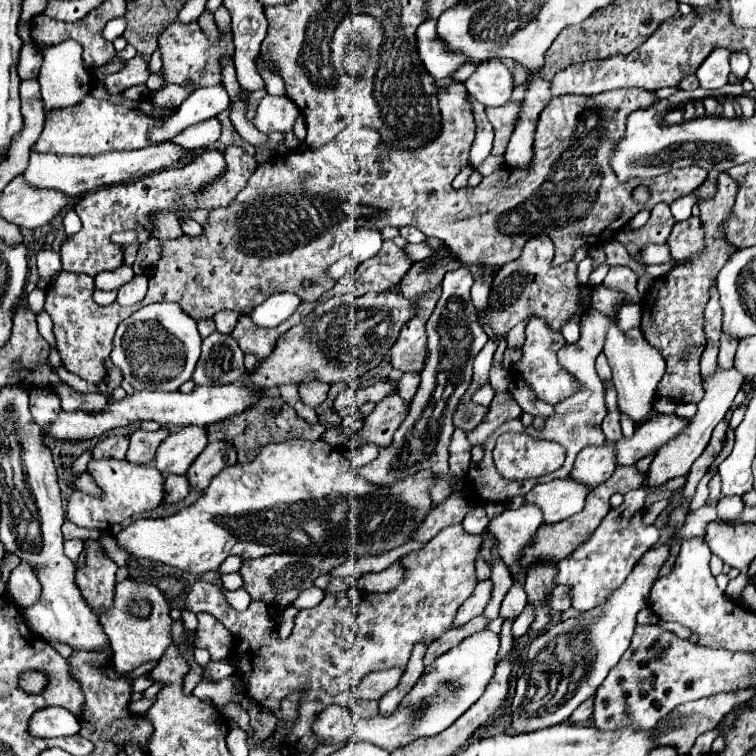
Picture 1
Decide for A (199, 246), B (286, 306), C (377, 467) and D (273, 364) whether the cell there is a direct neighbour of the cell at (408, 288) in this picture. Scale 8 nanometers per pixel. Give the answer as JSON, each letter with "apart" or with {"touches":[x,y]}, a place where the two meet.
{"A":{"touches":[439,240]},"B":"apart","C":{"touches":[446,272]},"D":{"touches":[404,295]}}

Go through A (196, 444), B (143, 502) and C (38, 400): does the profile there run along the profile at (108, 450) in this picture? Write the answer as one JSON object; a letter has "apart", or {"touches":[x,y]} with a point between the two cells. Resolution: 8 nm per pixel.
{"A":"apart","B":{"touches":[110,458]},"C":"apart"}

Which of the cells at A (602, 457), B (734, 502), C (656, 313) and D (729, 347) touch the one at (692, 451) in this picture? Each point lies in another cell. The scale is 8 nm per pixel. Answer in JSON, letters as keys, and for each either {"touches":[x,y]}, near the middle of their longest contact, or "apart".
{"A":"apart","B":"apart","C":{"touches":[703,390]},"D":{"touches":[725,368]}}

